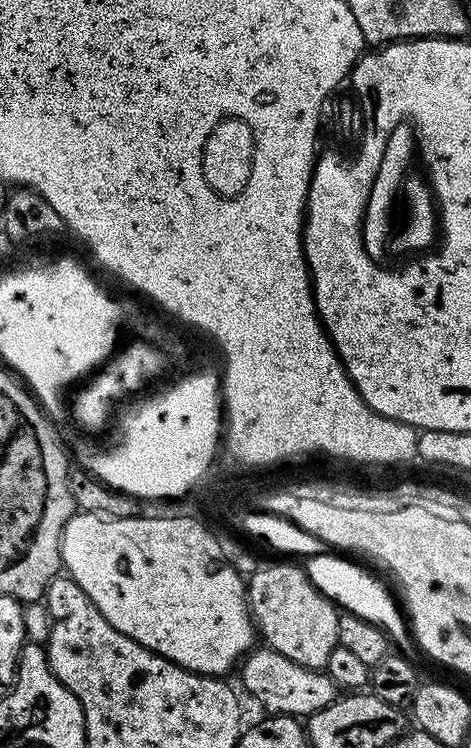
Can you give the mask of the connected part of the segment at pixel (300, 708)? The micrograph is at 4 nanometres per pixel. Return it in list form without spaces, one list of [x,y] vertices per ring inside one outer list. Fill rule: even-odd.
[[[267,646],[249,651],[239,665],[243,691],[256,696],[264,707],[265,713],[277,716],[295,716],[307,718],[312,713],[322,711],[338,699],[338,686],[327,671],[307,668]],[[257,651],[257,652],[256,652]]]

